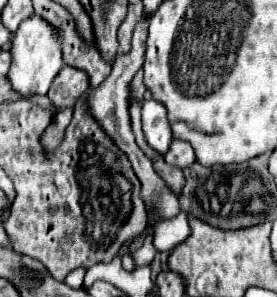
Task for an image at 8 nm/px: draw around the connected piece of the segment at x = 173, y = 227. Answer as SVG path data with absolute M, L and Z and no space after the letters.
M181 213L175 217L175 221L161 221L161 225L155 229L153 243L159 251L171 251L173 247L181 245L191 235L191 227L187 221L187 215Z

